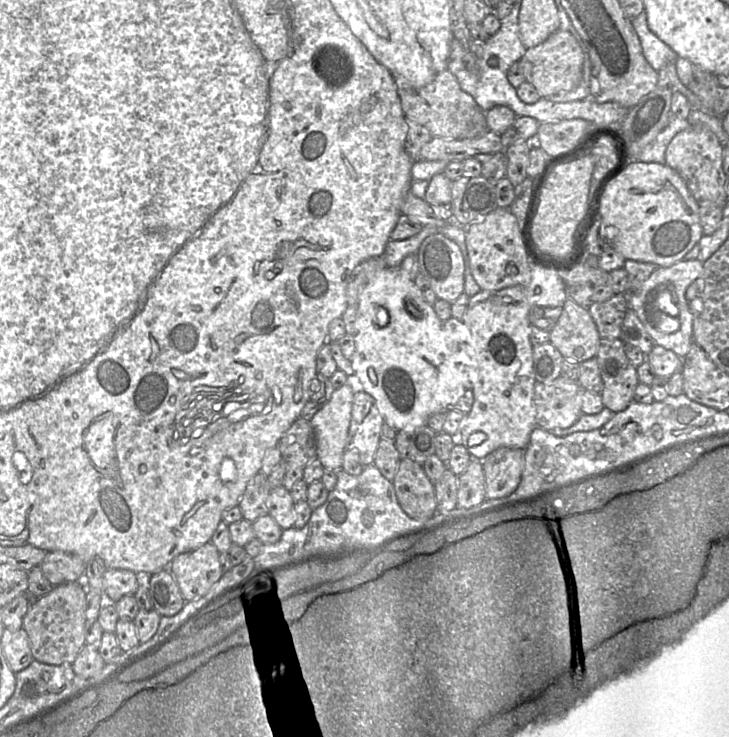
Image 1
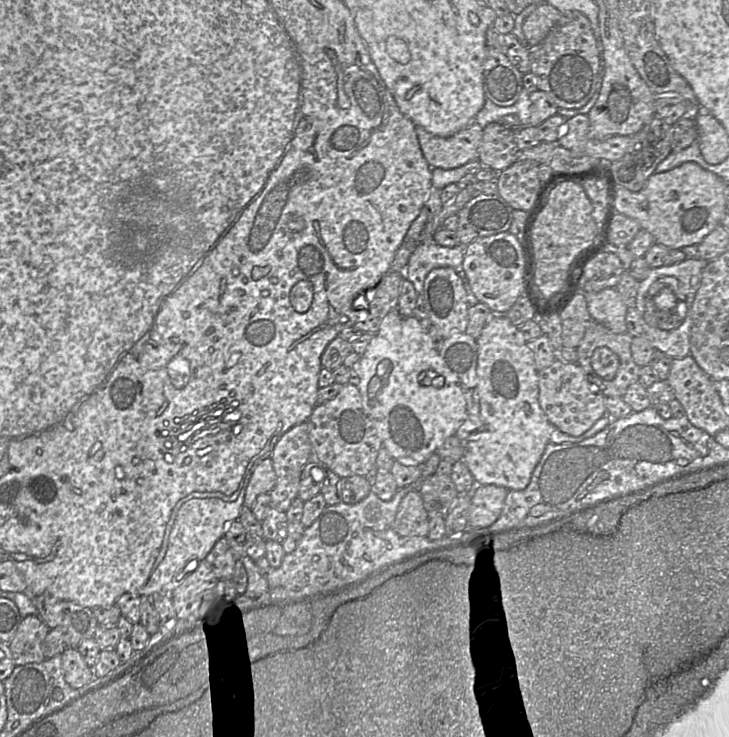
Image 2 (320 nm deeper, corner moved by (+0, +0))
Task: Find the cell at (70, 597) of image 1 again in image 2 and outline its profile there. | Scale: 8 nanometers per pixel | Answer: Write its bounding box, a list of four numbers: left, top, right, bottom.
[9,615,49,665]

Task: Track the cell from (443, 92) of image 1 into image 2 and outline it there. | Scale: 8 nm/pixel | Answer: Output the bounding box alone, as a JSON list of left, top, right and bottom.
[415,122,483,169]

